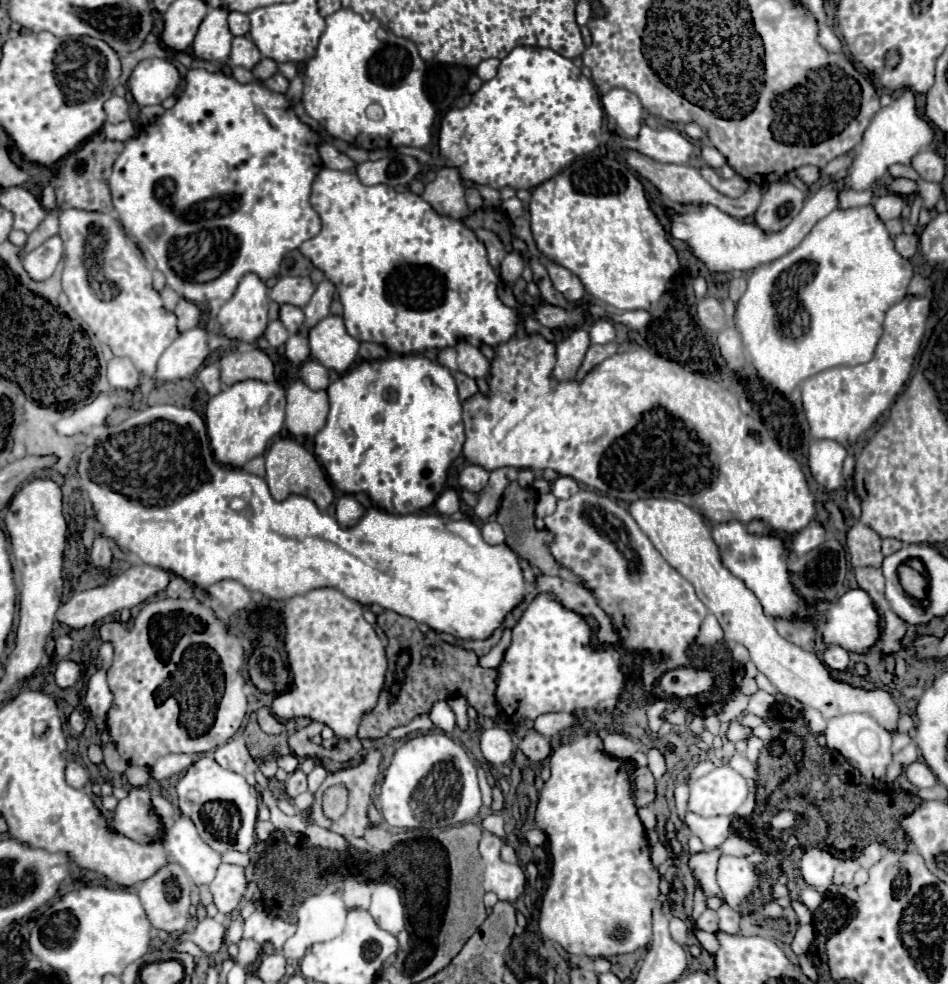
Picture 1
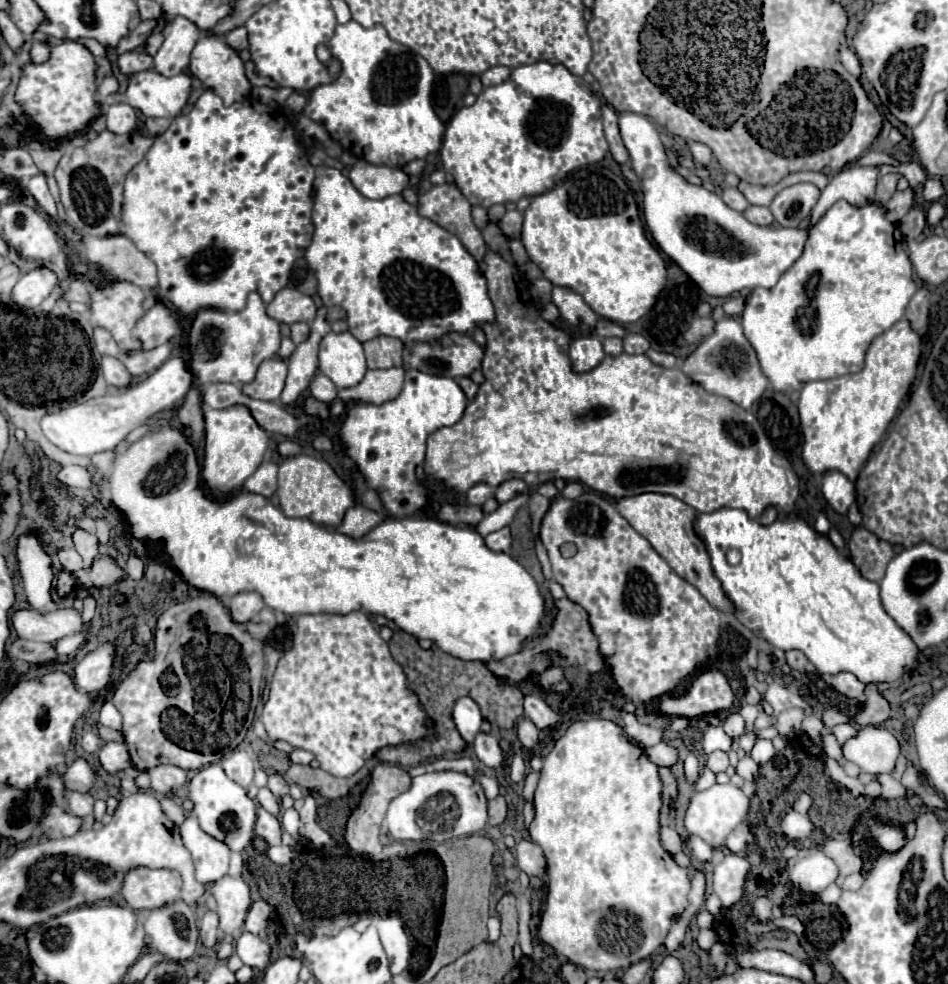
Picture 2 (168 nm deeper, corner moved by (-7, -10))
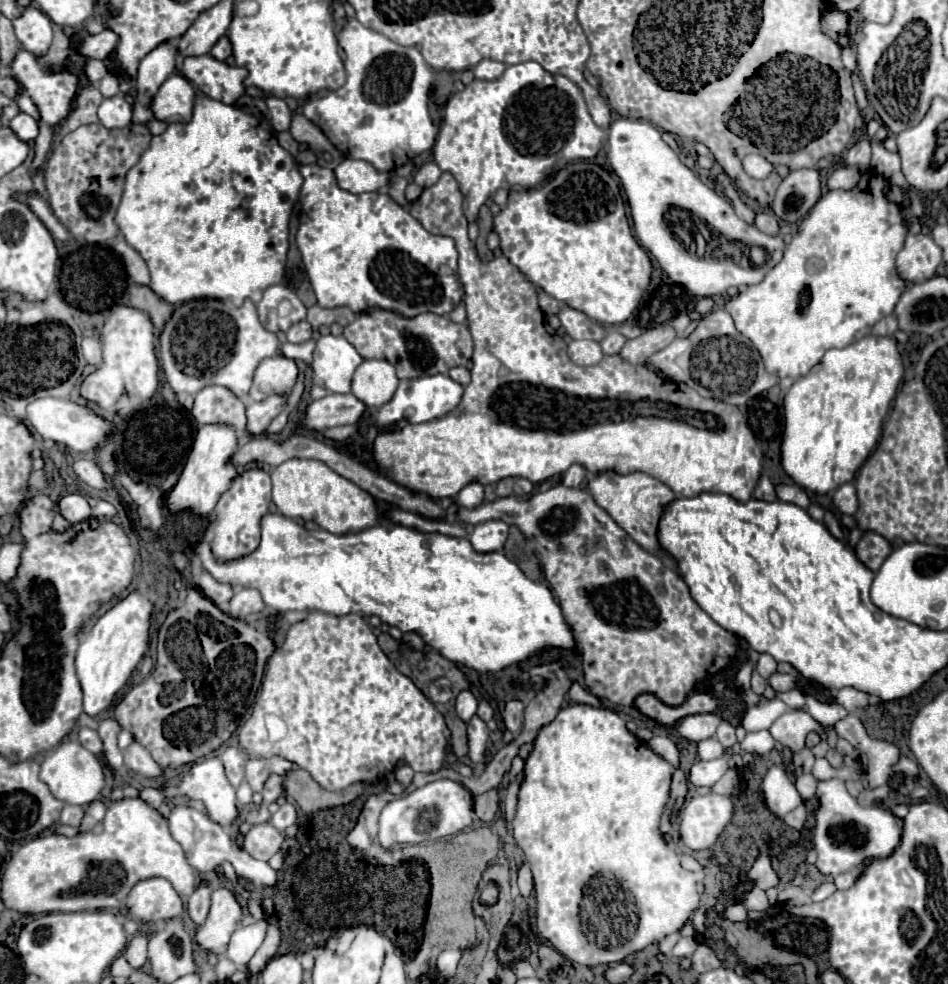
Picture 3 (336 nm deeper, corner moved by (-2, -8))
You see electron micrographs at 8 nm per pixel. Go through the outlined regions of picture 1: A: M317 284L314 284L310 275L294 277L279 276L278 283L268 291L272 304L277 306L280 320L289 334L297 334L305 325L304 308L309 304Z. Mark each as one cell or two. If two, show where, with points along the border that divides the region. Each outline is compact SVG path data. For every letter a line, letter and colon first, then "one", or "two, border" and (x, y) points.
A: two, border (277, 306), (282, 303), (291, 303), (303, 308)

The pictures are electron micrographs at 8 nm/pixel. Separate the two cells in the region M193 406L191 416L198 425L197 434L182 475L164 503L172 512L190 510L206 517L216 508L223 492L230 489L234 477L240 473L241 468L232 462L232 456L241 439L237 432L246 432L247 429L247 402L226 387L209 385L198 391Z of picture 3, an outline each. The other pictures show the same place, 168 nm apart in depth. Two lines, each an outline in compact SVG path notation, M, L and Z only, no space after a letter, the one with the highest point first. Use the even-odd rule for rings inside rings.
M209 385L196 394L191 416L195 423L226 424L237 432L246 432L246 400L239 399L230 389L220 385Z
M226 424L199 425L182 475L171 489L170 495L164 500L167 508L172 512L190 510L200 516L209 516L216 508L223 492L230 489L234 477L240 473L241 468L232 462L232 456L236 453L240 439L236 429Z

